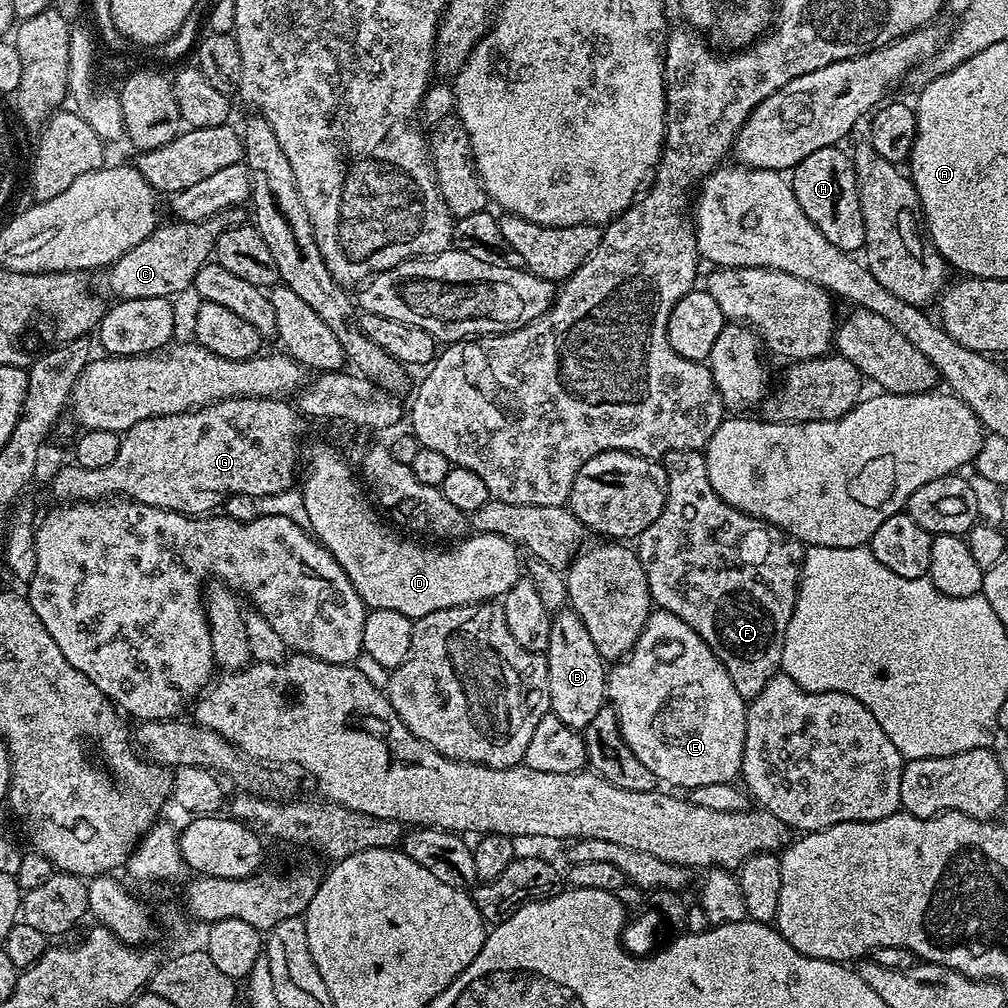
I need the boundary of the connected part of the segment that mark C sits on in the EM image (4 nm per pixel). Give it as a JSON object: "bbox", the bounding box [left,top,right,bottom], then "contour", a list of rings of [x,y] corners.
{"bbox":[103,211,241,301],"contour":[[[239,211],[221,212],[202,222],[179,220],[172,224],[161,223],[145,240],[138,242],[122,258],[109,264],[103,273],[104,284],[113,301],[134,298],[176,298],[179,292],[193,287],[198,270],[213,259],[218,238],[229,225],[241,223]]]}

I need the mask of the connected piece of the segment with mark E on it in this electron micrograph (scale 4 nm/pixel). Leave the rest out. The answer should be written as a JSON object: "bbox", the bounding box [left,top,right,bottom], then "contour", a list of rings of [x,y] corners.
{"bbox":[606,610,748,790],"contour":[[[659,610],[653,611],[649,615],[646,626],[642,630],[638,642],[632,647],[631,653],[611,665],[606,676],[606,696],[617,714],[621,737],[625,740],[626,746],[634,752],[638,762],[642,762],[643,766],[656,775],[660,782],[673,784],[676,788],[687,790],[698,786],[714,786],[714,782],[730,784],[740,776],[742,750],[746,742],[746,718],[748,717],[746,702],[742,698],[742,694],[738,694],[738,690],[734,690],[734,682],[730,682],[730,674],[726,674],[726,666],[722,666],[722,662],[713,654],[710,646],[706,646],[706,642],[702,642],[699,634],[690,626],[686,626],[686,622],[682,622],[682,618]]]}

